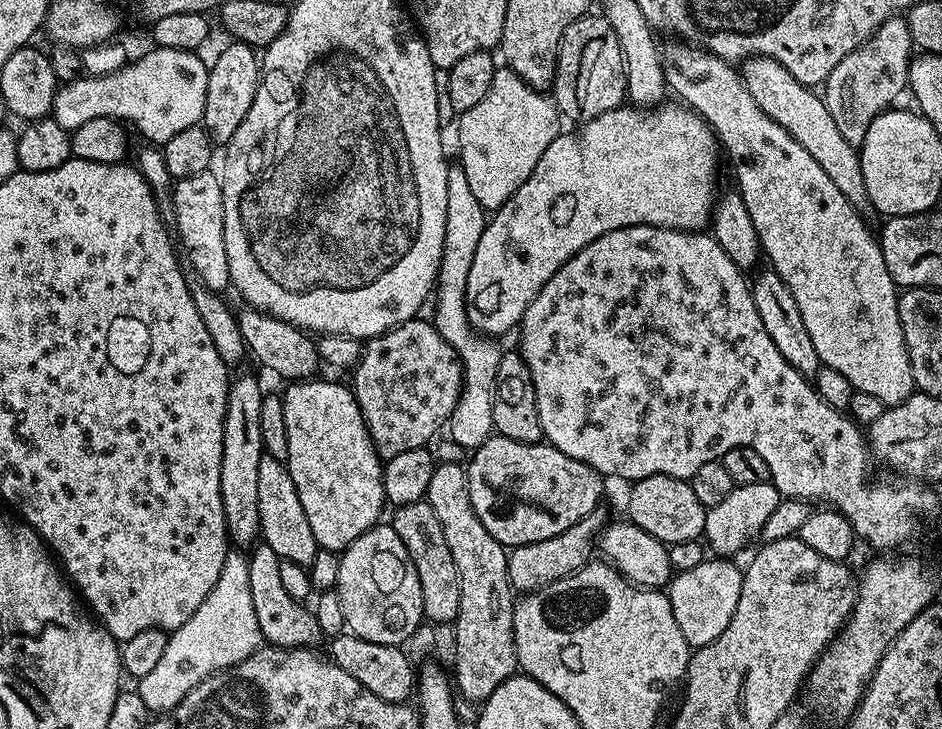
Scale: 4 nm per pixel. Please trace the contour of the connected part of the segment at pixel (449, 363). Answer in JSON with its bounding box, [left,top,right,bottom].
[350,319,464,462]

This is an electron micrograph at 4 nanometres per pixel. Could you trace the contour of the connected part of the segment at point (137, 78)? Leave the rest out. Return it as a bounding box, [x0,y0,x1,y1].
[50,47,209,146]

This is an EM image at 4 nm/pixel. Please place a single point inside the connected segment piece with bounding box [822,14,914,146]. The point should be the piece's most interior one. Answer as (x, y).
(867, 82)

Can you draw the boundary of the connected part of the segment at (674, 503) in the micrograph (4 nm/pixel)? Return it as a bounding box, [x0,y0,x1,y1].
[628,476,706,544]

